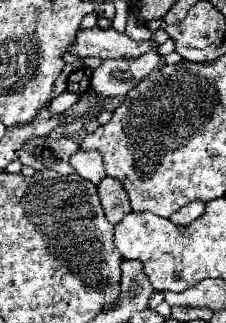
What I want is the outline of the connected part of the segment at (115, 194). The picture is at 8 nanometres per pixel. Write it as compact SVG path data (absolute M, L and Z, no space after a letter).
M105 177L97 185L97 193L99 193L99 199L101 199L101 207L105 211L105 217L113 225L117 225L127 213L131 213L131 205L127 201L127 193L125 193L121 181Z

